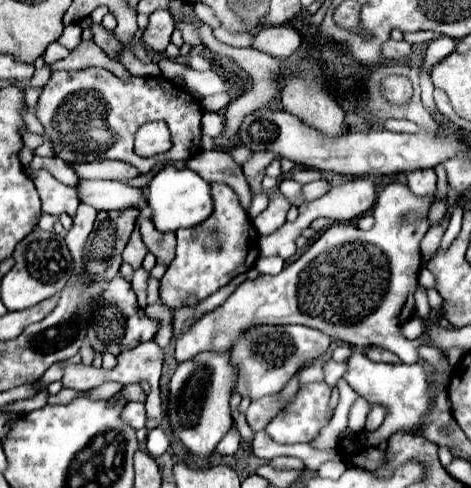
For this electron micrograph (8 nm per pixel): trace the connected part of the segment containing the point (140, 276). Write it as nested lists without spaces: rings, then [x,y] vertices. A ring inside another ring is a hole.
[[[138,268],[132,276],[132,282],[130,282],[137,296],[138,304],[143,309],[147,306],[147,280],[148,272],[144,268]]]

